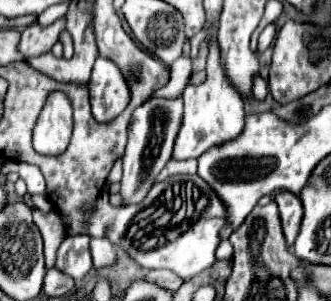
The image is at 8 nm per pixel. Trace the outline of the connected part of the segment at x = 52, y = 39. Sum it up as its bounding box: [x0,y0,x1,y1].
[19,17,65,59]

